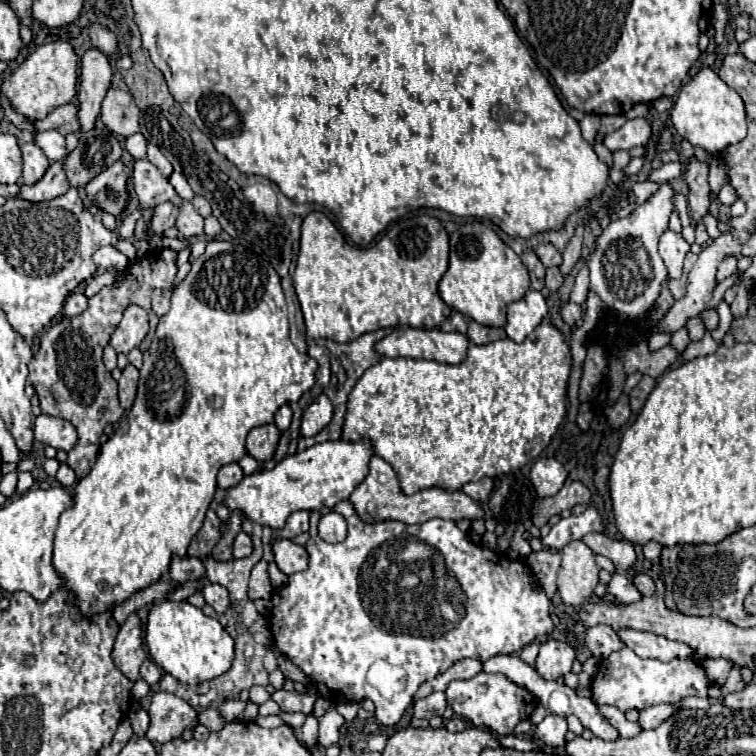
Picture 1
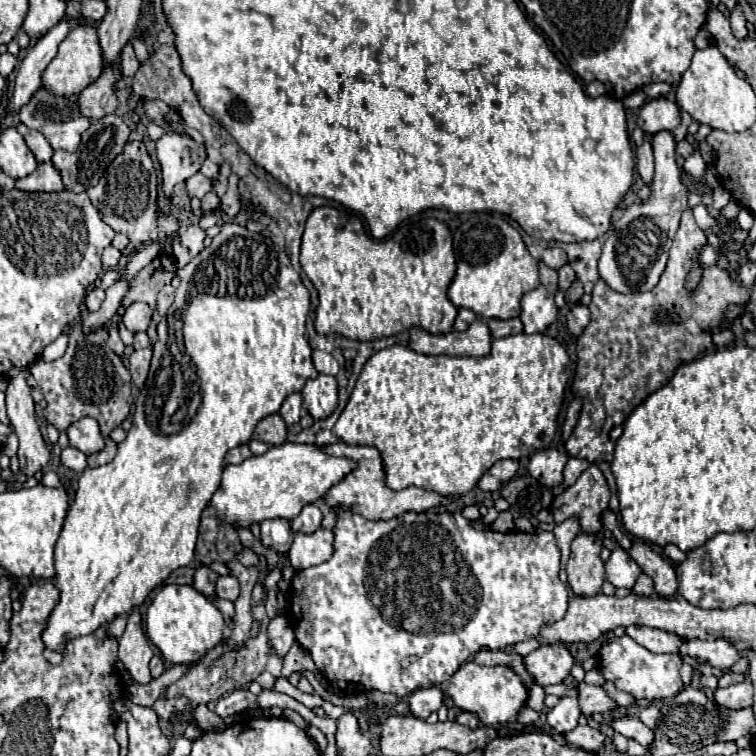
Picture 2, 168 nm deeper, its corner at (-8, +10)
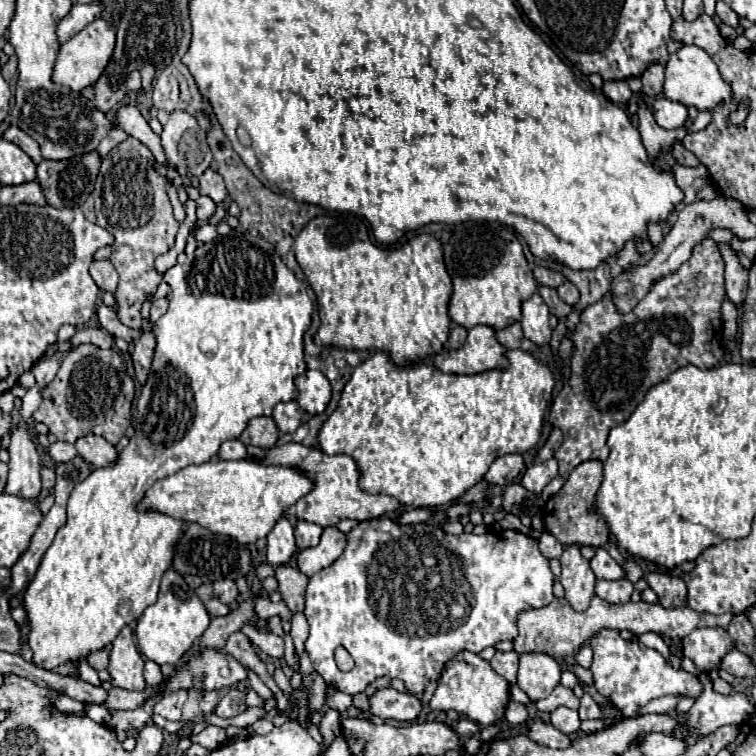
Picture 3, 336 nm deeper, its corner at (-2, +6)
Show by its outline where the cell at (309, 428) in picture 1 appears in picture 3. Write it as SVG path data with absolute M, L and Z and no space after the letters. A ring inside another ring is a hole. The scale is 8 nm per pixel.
M309 369L307 373L299 375L295 379L295 387L299 391L297 403L303 411L307 411L309 415L319 415L325 411L331 399L331 385L321 371Z

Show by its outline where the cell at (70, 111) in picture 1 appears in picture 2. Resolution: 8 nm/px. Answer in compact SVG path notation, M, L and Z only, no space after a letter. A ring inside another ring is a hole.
M111 63L109 67L105 67L101 77L93 85L81 91L81 97L79 97L81 113L91 119L101 119L109 113L115 113L119 103L115 95L115 83L119 77L121 77L119 63Z

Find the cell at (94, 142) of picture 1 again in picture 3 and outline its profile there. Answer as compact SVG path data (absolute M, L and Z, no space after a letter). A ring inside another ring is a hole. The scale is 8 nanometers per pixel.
M93 149L63 161L41 161L37 165L37 181L43 185L49 205L81 207L91 195L99 167L101 155Z

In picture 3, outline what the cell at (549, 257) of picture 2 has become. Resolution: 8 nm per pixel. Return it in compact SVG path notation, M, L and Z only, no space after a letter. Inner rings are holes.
M535 267L533 275L539 285L549 285L549 287L559 287L565 281L565 277L559 271L551 271L545 267Z

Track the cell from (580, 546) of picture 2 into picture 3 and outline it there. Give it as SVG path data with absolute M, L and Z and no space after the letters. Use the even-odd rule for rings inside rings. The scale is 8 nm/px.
M577 545L565 547L561 555L561 585L565 589L565 599L575 611L585 611L595 595L595 575L589 561L581 555Z

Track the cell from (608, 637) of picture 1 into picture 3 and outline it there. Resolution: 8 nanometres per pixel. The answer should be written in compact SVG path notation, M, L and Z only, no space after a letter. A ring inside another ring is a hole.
M695 629L679 643L679 653L689 657L699 671L713 671L719 665L719 657L731 649L733 643L723 629Z

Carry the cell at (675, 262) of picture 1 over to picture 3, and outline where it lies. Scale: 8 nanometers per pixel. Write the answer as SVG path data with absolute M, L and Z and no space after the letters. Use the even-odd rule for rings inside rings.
M703 239L693 247L689 261L685 261L675 273L657 279L649 293L637 303L631 313L619 313L611 301L611 293L603 295L597 303L589 305L581 313L581 323L573 333L573 355L571 355L571 379L563 385L557 399L551 405L549 421L563 431L563 445L555 451L559 461L559 473L569 475L579 463L597 459L607 461L609 447L607 435L611 427L623 423L631 409L643 399L643 393L667 379L675 369L685 365L695 365L699 369L709 369L723 359L723 321L721 321L721 301L725 295L723 283L723 259L719 249L715 249L713 239Z

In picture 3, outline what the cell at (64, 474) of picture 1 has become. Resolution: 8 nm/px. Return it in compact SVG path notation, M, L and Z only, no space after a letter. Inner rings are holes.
M57 441L49 447L49 455L55 463L67 463L73 457L77 457L77 451L73 447L73 443L65 443L65 441Z

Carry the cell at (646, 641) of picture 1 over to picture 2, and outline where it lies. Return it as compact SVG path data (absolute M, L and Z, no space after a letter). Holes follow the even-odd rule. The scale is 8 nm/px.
M725 639L685 641L681 647L681 655L689 655L689 657L697 659L697 663L711 665L711 667L717 667L721 671L729 669L733 663L737 663L741 659L737 647Z

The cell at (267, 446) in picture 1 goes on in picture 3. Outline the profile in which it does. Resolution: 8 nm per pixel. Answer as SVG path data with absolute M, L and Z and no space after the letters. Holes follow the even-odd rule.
M255 417L249 421L247 429L241 433L239 439L243 445L271 449L271 447L275 447L277 437L279 437L279 429L271 417Z

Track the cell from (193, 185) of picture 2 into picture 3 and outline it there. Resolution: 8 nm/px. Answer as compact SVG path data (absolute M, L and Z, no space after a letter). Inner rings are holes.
M207 169L201 177L199 177L199 191L201 195L207 195L211 197L215 203L221 203L227 195L227 189L225 189L225 183L223 183L223 177L211 169Z

